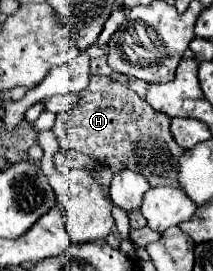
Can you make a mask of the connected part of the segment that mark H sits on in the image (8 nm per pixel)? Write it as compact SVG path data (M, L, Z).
M93 75L89 87L81 93L81 101L69 111L57 113L53 133L61 149L73 149L89 157L107 157L115 173L119 169L135 169L147 177L151 187L179 187L179 157L185 153L169 131L171 117L149 107L127 85L105 75Z

